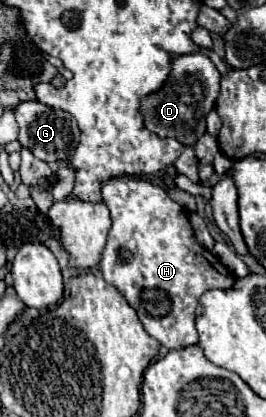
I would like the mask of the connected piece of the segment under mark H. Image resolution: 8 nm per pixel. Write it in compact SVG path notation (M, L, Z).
M115 177L103 185L103 201L109 207L113 221L103 259L99 263L103 279L119 289L119 293L137 311L137 317L143 323L145 331L163 347L181 349L187 345L195 345L199 339L195 329L195 307L199 295L203 295L203 291L207 289L227 289L231 287L235 277L215 255L211 255L197 243L185 209L175 203L163 187L153 185L147 179Z

